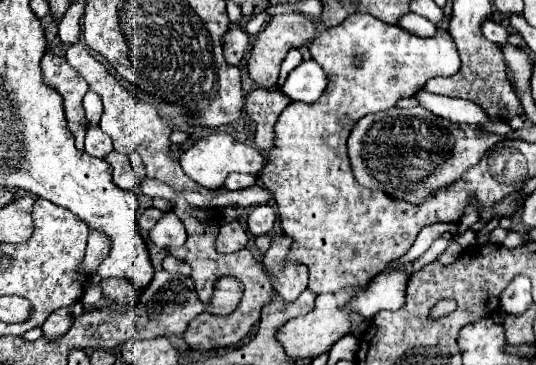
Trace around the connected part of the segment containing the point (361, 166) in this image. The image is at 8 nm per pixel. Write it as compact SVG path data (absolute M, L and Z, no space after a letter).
M422 106L410 110L388 108L356 122L348 138L348 154L360 184L420 204L436 188L460 180L462 172L468 170L468 166L478 164L486 150L498 140L502 140L502 136L484 134L482 128L474 124L454 124Z

